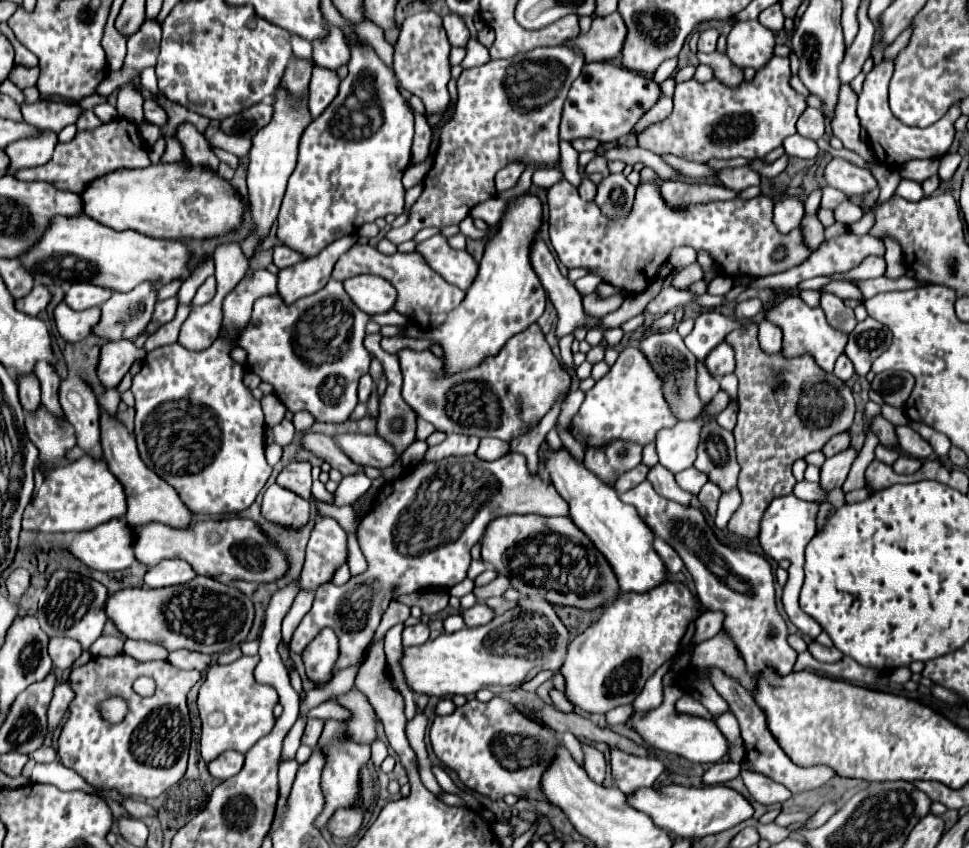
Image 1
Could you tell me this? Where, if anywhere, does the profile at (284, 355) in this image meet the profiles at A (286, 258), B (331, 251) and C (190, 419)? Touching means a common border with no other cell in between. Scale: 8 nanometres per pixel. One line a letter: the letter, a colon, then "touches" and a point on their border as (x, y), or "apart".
A: apart
B: touches (300, 297)
C: touches (251, 314)

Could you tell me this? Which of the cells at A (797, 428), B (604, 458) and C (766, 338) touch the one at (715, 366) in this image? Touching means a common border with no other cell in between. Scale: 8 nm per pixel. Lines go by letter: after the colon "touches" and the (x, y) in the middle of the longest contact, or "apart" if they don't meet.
A: touches (733, 354)
B: apart
C: apart

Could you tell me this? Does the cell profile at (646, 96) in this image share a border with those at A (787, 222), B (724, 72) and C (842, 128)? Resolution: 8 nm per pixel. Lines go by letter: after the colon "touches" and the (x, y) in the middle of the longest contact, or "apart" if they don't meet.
A: apart
B: apart
C: apart

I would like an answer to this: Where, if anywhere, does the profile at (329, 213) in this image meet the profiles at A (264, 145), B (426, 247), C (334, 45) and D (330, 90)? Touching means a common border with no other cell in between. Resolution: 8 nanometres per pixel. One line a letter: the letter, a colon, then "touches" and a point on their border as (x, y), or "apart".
A: touches (293, 170)
B: apart
C: touches (349, 54)
D: touches (330, 103)

